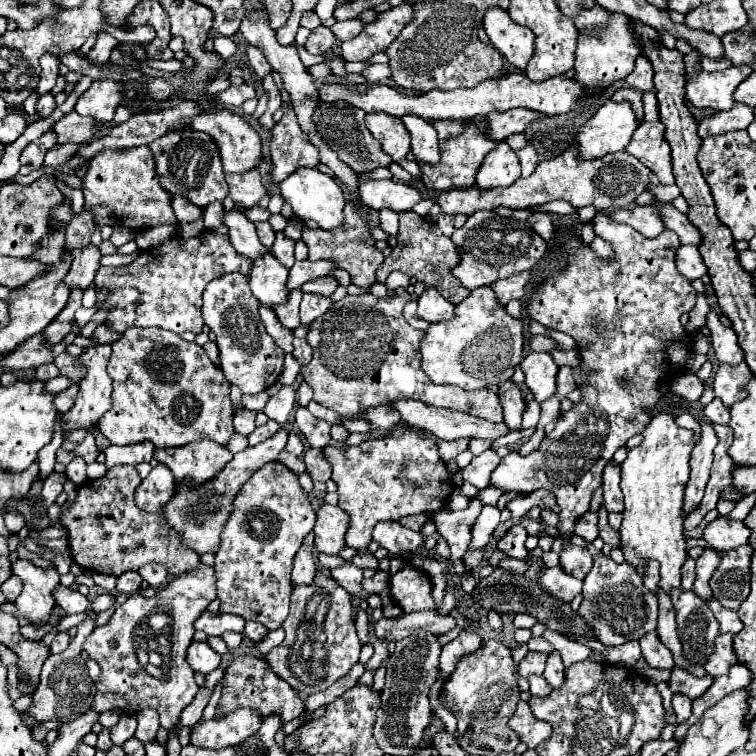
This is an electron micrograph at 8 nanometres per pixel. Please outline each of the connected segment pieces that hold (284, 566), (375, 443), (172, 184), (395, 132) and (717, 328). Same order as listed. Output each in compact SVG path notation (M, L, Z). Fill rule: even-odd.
M269 461L255 471L235 495L233 511L221 531L221 547L215 553L221 613L259 621L269 631L279 629L289 615L293 557L313 525L315 511L293 471L279 461Z
M411 427L401 429L397 433L389 433L381 439L369 439L353 447L333 447L325 449L325 459L333 467L333 481L337 483L337 495L339 495L339 507L349 515L349 531L345 533L345 545L353 547L357 551L367 549L371 543L371 531L373 525L379 521L399 521L405 515L413 513L435 513L449 503L449 495L455 489L455 483L451 481L451 475L447 471L447 465L439 457L437 451L437 439L427 435L425 431Z
M173 131L153 141L149 149L155 153L159 183L165 191L181 195L197 207L207 207L211 201L223 201L227 197L221 157L215 141L209 135L197 131Z
M367 113L365 123L371 135L383 145L383 151L393 157L393 161L405 159L411 139L401 119L385 113Z
M713 309L707 313L707 329L711 331L711 345L719 363L737 365L745 359L745 353L737 343L737 333L731 327L725 327L719 321L719 313Z

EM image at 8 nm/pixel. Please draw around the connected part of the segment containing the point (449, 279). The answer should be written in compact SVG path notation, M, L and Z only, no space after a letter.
M413 211L401 213L399 223L401 225L399 225L399 235L397 235L397 247L391 251L389 257L385 257L385 263L379 267L377 281L385 283L385 279L391 271L401 271L407 277L415 277L425 287L435 287L453 305L461 303L469 295L469 289L461 287L461 283L457 283L457 279L453 279L453 275L451 275L451 269L459 263L457 247L453 245L453 241L449 237L445 237L435 223L419 217Z

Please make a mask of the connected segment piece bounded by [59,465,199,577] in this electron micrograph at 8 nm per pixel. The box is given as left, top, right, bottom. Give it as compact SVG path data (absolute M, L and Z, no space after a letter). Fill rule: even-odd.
M117 465L103 477L79 487L73 503L59 515L59 521L69 535L71 557L79 567L113 577L119 577L129 569L137 571L147 563L163 565L169 575L183 575L197 567L199 555L181 541L181 535L169 527L167 519L145 513L135 505L133 493L139 483L141 477L133 465Z

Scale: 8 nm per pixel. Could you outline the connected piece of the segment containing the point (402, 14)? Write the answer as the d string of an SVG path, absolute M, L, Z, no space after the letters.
M403 3L399 7L393 7L391 11L385 11L379 15L377 21L363 27L363 31L351 39L341 43L341 55L345 61L365 61L375 53L381 53L387 49L401 29L411 21L413 7L411 3Z

